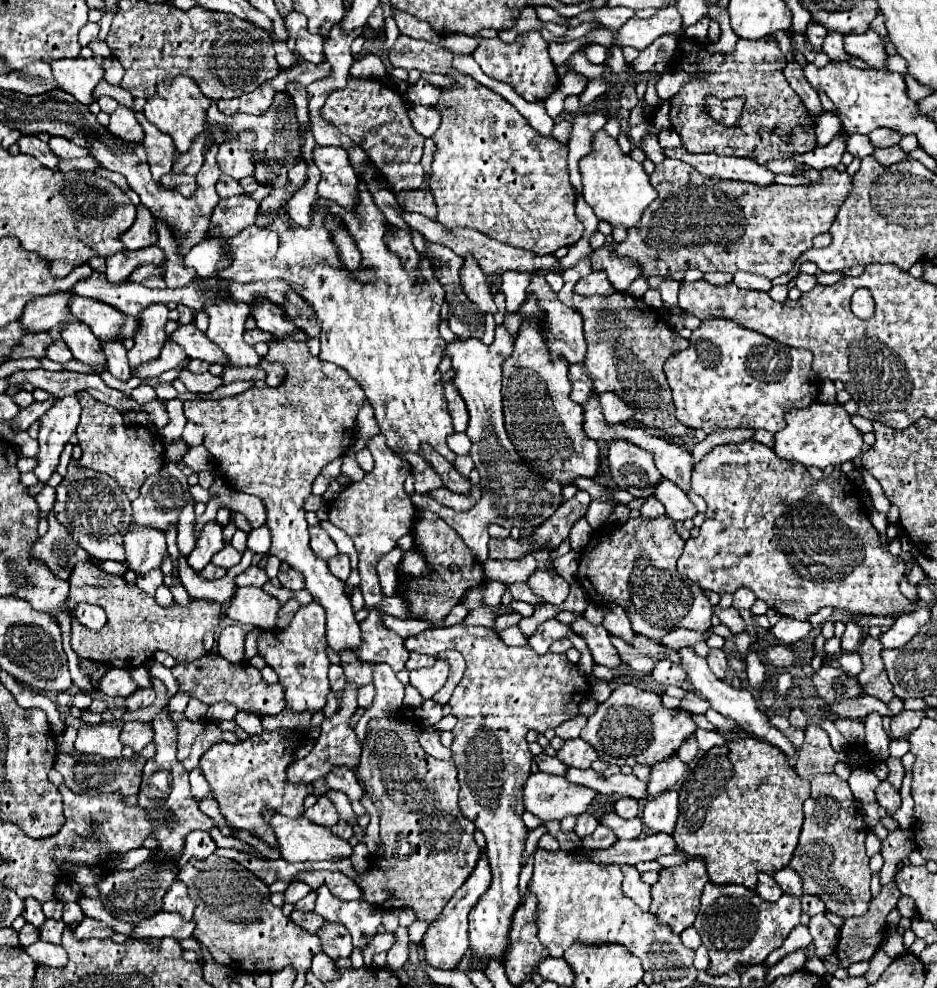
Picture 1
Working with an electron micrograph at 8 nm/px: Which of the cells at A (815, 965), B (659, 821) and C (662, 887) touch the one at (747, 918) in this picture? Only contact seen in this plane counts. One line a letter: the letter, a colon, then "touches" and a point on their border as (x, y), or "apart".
A: apart
B: apart
C: touches (699, 902)

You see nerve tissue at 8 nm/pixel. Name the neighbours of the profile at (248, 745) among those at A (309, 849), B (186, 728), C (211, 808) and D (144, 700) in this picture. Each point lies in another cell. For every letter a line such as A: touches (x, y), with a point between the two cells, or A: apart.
A: touches (274, 833)
B: touches (206, 750)
C: touches (218, 806)
D: apart

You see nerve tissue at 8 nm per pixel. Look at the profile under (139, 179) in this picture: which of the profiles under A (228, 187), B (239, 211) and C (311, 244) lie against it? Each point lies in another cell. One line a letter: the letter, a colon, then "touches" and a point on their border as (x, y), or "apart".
A: touches (215, 187)
B: touches (210, 217)
C: touches (196, 244)

